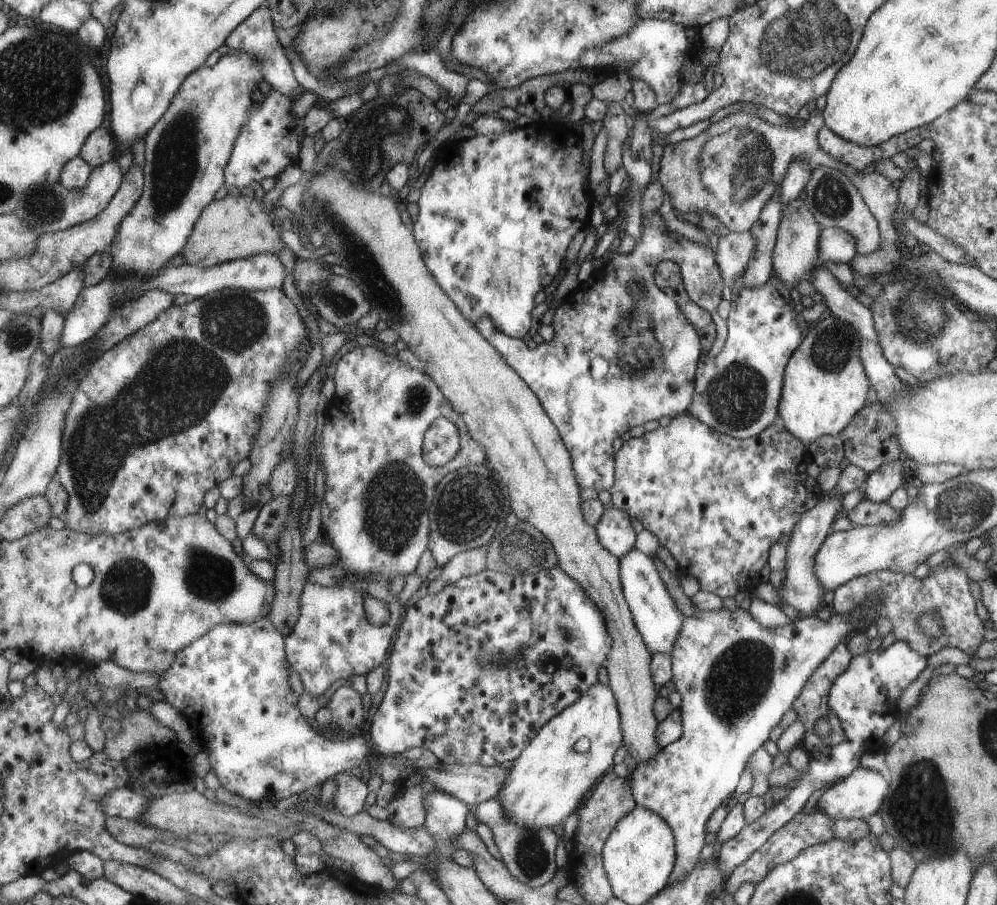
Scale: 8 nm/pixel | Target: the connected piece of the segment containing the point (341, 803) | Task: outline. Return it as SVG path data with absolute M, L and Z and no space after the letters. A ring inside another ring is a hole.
M352 772L336 774L333 778L336 791L332 797L335 812L349 817L364 810L363 800L368 793L368 787Z

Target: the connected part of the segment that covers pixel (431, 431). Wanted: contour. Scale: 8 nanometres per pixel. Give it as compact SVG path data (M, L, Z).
M445 417L436 418L423 436L423 459L430 467L449 462L459 450L458 428Z

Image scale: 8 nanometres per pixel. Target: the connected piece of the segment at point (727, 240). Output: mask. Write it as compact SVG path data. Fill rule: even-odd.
M750 230L742 233L729 231L718 240L716 265L724 285L730 286L738 276L741 276L753 247L754 238Z

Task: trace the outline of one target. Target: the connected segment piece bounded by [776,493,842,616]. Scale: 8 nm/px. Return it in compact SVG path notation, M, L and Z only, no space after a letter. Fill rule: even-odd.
M824 493L815 506L801 516L792 530L789 542L785 546L787 564L785 565L785 578L776 591L780 601L793 606L800 616L811 616L827 602L828 595L819 586L814 577L813 559L822 545L823 539L831 532L831 523L842 514L842 496L837 493Z

